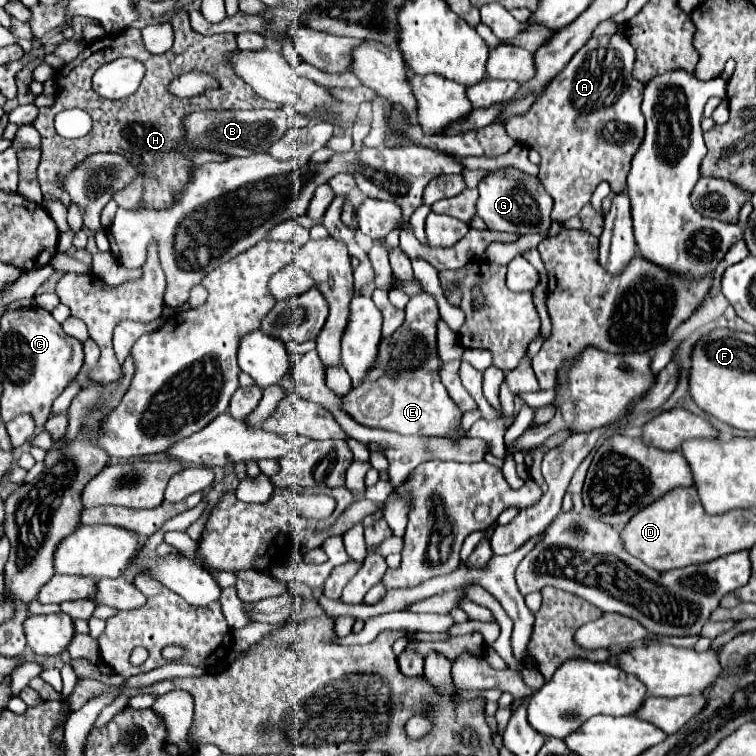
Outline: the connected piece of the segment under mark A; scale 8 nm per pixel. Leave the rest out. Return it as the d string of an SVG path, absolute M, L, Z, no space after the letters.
M592 37L548 85L544 97L540 97L526 115L512 117L506 123L506 133L514 141L540 153L542 161L538 179L546 193L554 199L552 219L558 223L578 215L580 209L590 203L600 181L608 181L614 193L622 193L626 189L630 161L644 139L644 115L640 111L644 85L632 77L632 65L634 49L626 37Z

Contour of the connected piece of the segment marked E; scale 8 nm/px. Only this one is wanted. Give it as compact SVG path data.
M420 293L410 299L406 307L406 321L404 325L390 337L390 341L380 341L380 353L376 359L376 367L368 373L366 381L358 387L354 387L342 401L344 409L362 425L394 431L400 435L424 435L424 437L450 437L450 439L462 439L466 437L464 431L460 431L462 413L456 407L456 403L450 399L446 387L442 385L438 377L440 361L436 355L436 321L438 321L438 303L430 293Z

